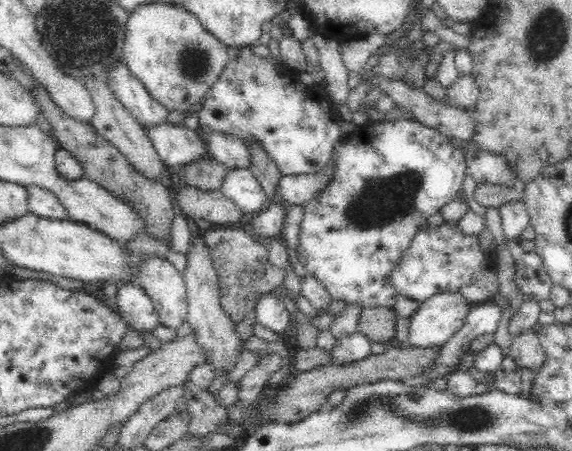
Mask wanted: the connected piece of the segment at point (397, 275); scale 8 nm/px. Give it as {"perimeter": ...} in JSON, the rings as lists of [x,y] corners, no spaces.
{"perimeter":[[[454,222],[443,223],[440,227],[432,230],[427,226],[417,232],[406,252],[393,268],[390,281],[397,295],[404,295],[420,303],[440,293],[457,293],[471,303],[482,302],[482,300],[486,300],[498,293],[500,288],[495,272],[495,259],[483,253],[482,249],[480,249],[477,235],[460,232],[458,222]]]}

